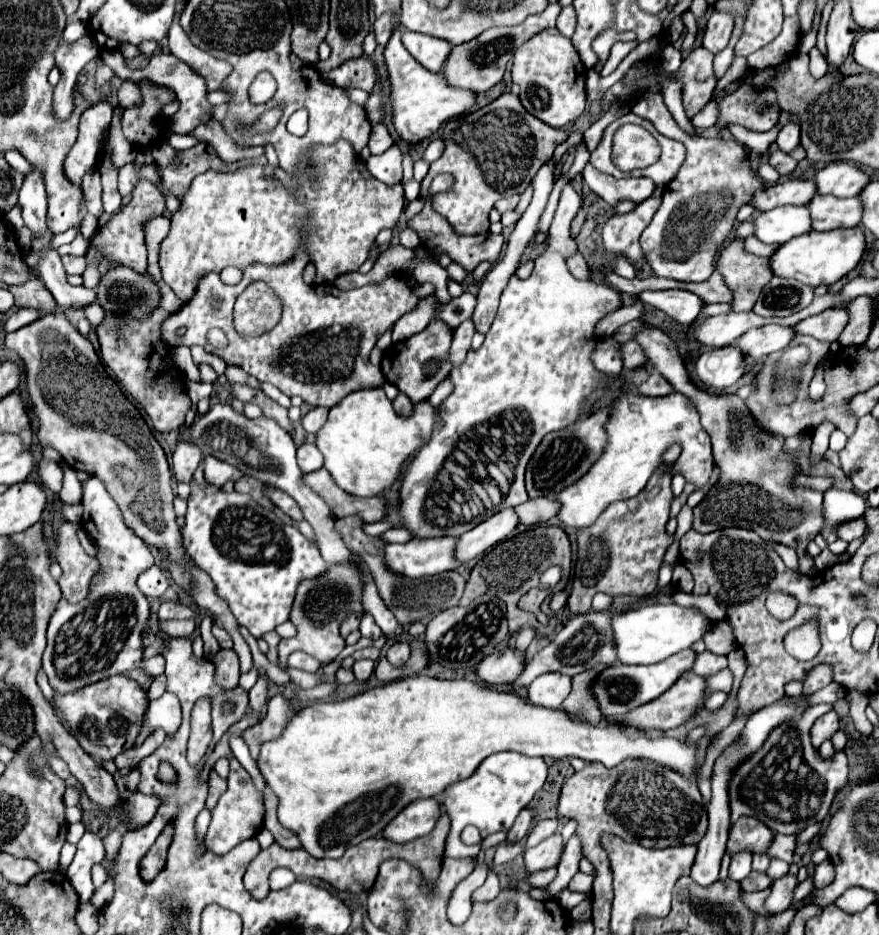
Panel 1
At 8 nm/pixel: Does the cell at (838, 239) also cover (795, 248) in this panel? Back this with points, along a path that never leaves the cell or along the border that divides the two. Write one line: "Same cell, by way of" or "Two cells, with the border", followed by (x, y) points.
Same cell, by way of (816, 248)

